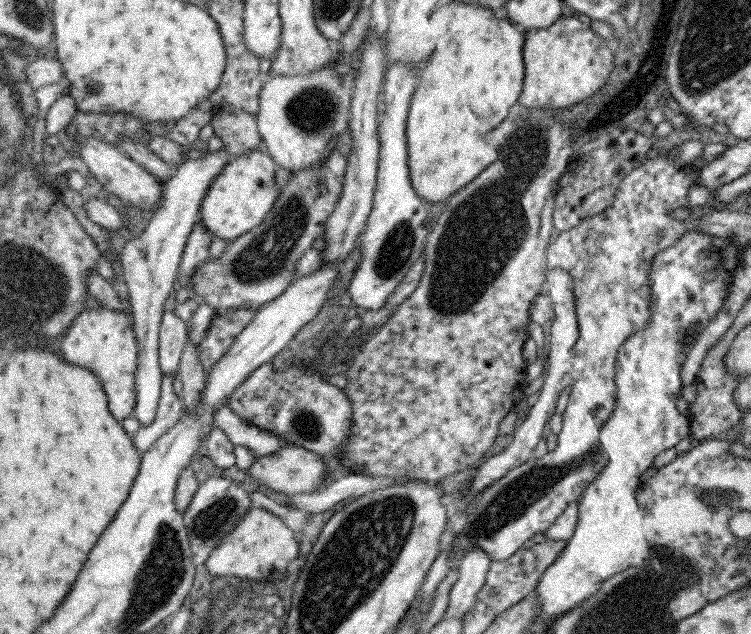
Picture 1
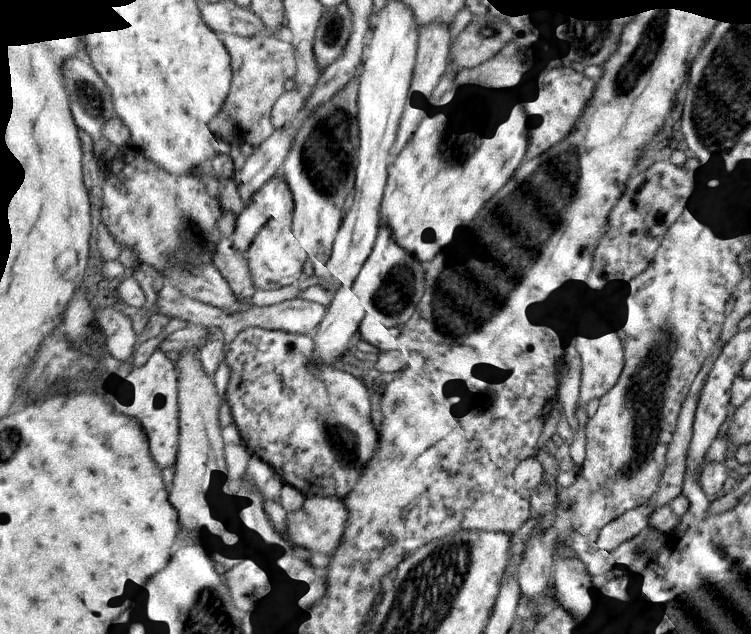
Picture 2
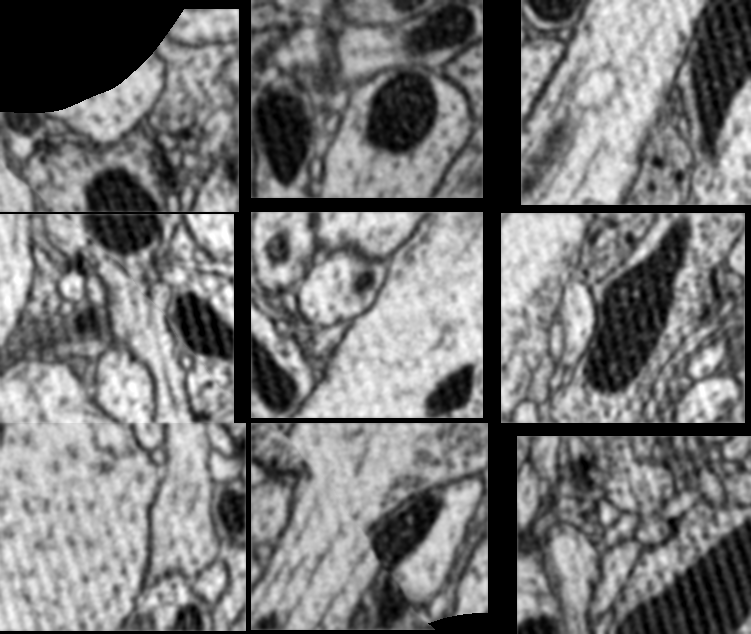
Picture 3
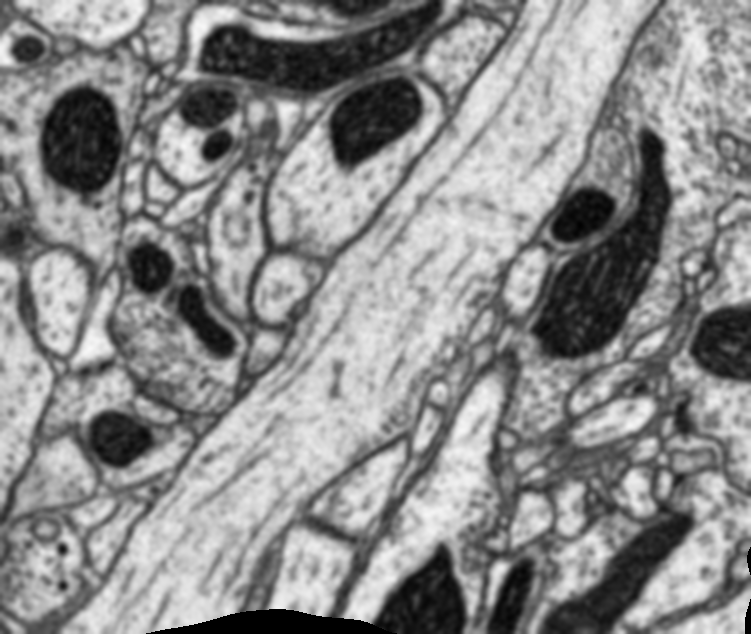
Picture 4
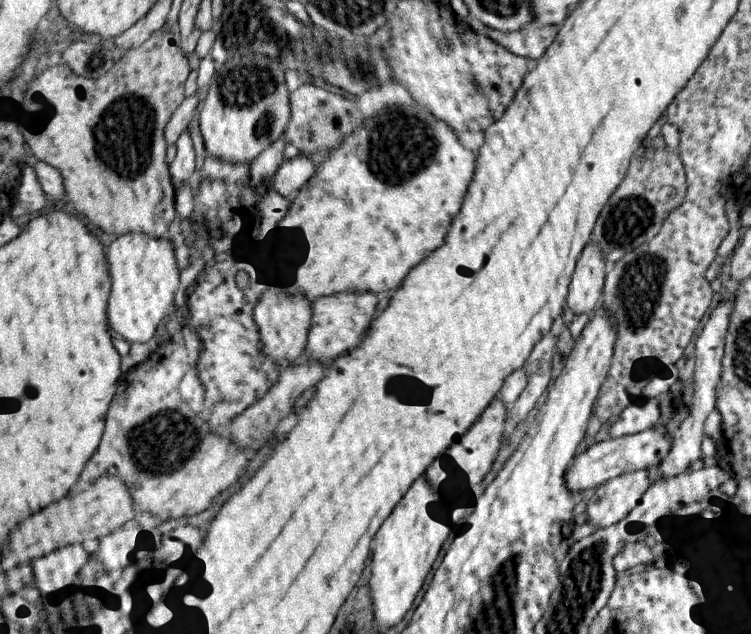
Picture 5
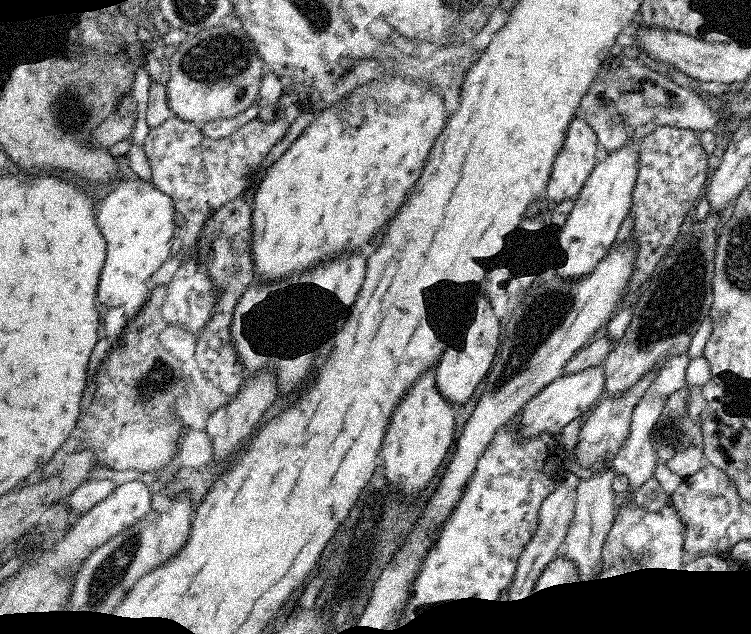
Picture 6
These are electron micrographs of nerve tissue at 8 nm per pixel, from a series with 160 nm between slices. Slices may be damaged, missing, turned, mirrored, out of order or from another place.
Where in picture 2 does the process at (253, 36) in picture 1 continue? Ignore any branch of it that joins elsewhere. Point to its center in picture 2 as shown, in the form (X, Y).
(270, 5)

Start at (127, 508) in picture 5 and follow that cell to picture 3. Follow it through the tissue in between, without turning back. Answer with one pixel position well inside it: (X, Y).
(119, 236)

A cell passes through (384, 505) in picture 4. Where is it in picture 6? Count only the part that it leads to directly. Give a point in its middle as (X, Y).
(468, 361)

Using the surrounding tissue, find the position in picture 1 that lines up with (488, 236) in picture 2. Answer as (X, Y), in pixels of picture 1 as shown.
(486, 197)

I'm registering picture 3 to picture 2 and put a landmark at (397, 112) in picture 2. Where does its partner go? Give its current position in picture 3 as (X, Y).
(346, 68)

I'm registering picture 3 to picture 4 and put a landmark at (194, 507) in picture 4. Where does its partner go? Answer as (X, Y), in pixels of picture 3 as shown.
(287, 576)

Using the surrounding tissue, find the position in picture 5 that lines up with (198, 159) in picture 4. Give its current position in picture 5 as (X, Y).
(236, 152)

